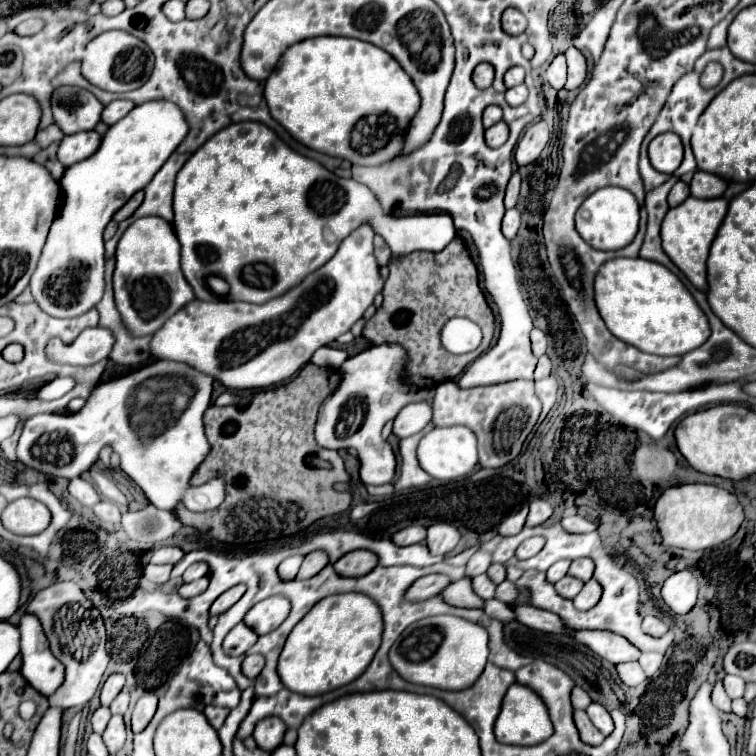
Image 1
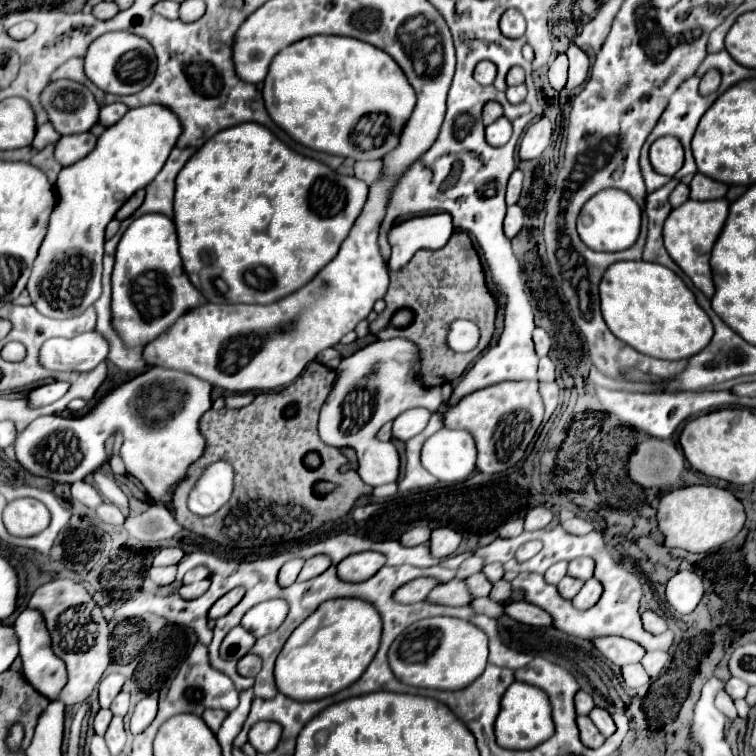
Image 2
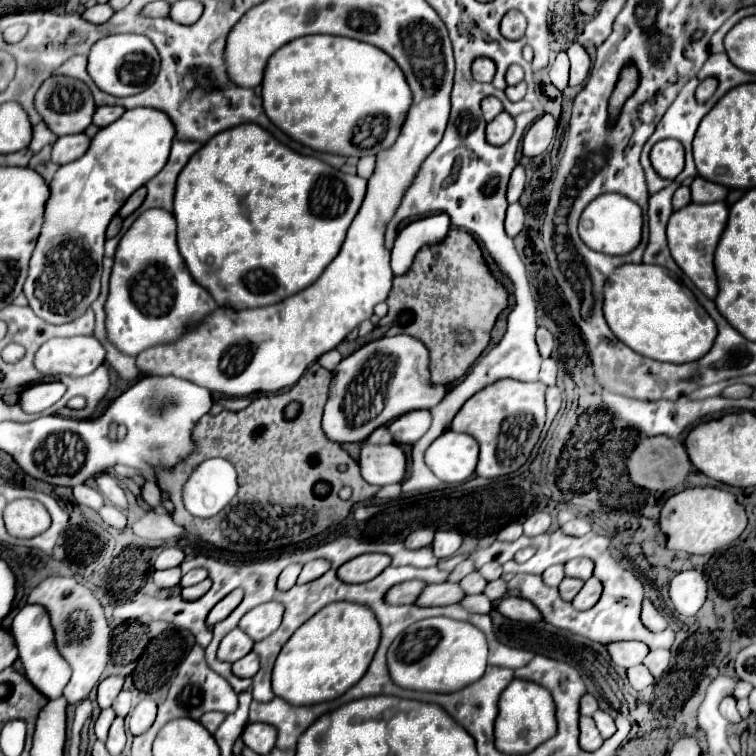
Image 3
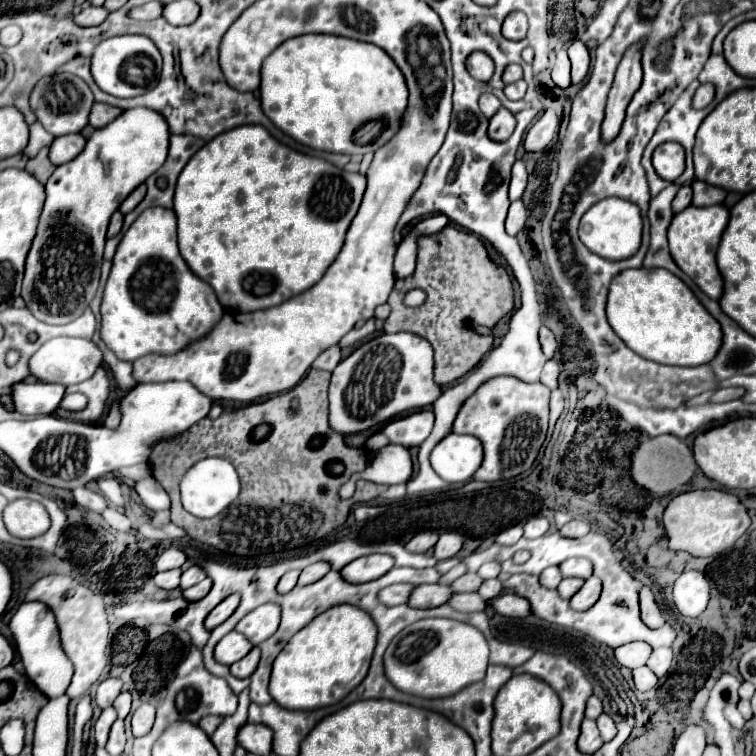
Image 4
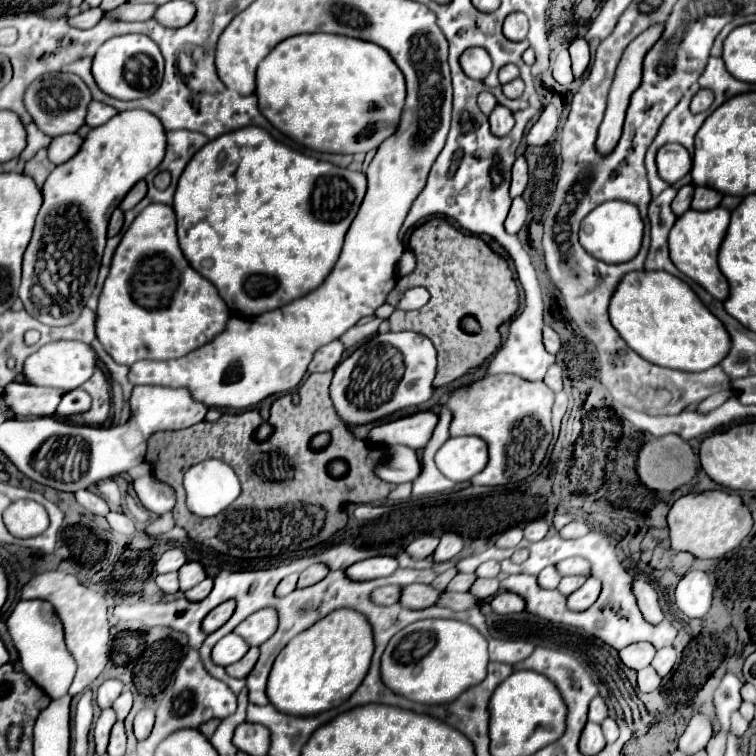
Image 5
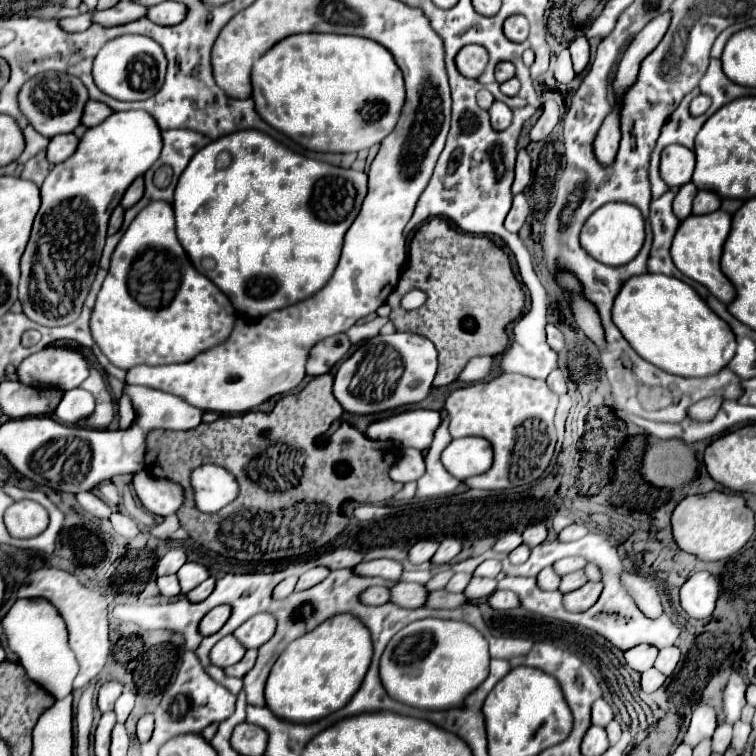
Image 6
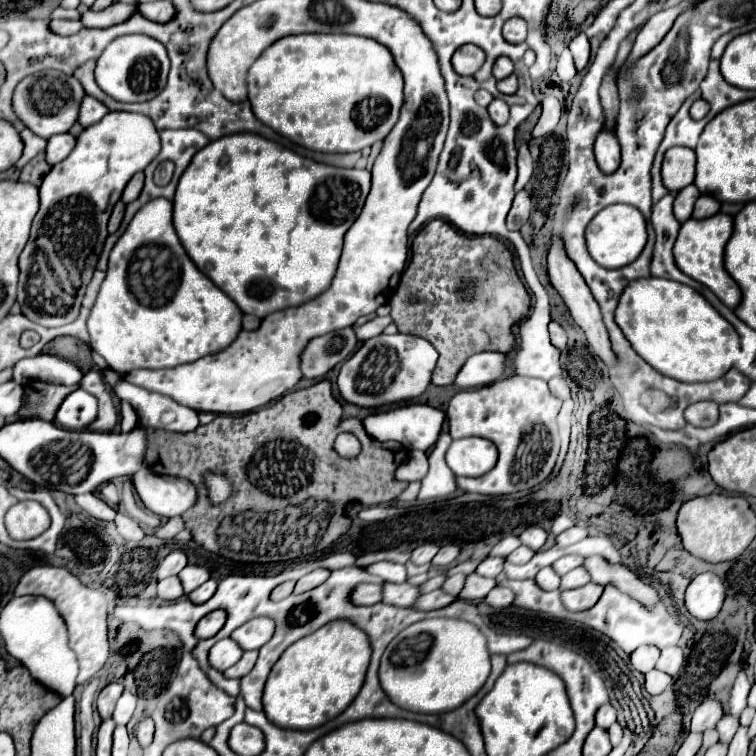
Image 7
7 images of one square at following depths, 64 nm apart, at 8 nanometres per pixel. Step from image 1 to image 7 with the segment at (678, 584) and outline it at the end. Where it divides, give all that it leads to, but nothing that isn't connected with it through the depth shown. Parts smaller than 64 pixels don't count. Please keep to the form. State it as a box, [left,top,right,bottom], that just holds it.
[686,572,726,620]

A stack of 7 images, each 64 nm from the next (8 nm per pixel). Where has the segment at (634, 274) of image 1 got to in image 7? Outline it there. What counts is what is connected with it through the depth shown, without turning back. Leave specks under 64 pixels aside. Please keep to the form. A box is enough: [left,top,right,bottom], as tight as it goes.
[616,276,742,384]

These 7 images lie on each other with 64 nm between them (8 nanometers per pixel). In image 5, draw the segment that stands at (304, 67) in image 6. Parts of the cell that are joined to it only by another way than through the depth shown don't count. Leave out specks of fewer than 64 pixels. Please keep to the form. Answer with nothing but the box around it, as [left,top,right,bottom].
[256,34,406,154]

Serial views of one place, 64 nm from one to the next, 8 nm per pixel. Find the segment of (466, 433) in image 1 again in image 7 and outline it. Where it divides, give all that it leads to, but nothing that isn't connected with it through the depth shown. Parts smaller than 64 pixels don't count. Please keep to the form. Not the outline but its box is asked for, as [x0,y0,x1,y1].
[446,438,498,476]

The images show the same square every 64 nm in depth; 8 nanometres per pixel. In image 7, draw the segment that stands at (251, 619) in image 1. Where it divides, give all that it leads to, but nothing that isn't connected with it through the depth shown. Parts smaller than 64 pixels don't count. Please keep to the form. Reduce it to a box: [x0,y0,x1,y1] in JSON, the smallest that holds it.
[232,618,274,650]

